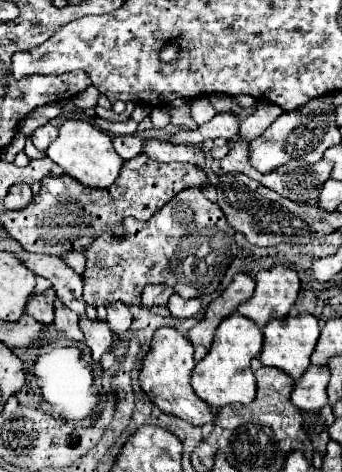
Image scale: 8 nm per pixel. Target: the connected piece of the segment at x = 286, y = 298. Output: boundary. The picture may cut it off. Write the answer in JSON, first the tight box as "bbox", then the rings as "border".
{"bbox":[238,267,300,329],"border":[[[272,267],[256,275],[256,291],[250,301],[238,307],[238,313],[252,319],[260,329],[272,319],[284,319],[296,303],[300,279],[288,267]]]}

